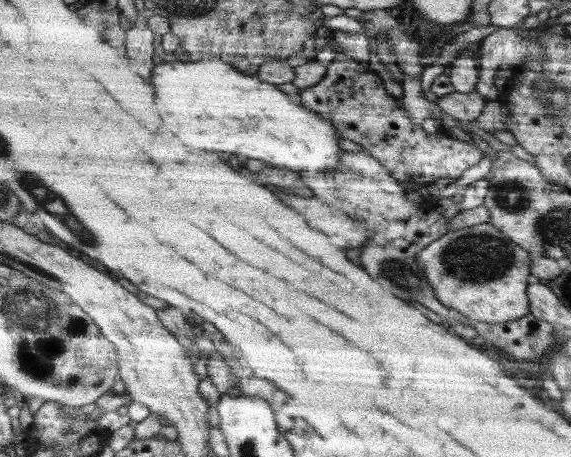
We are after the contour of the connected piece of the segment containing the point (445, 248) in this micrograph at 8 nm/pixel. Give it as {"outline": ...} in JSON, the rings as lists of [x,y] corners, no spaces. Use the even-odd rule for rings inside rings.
{"outline":[[[490,222],[448,231],[418,253],[418,267],[426,273],[438,301],[472,321],[498,324],[528,313],[528,274],[532,257]]]}

